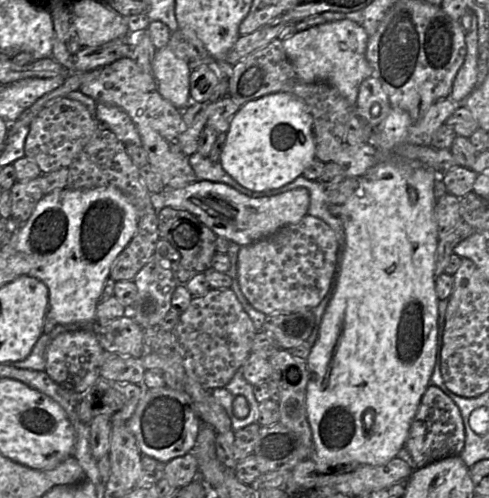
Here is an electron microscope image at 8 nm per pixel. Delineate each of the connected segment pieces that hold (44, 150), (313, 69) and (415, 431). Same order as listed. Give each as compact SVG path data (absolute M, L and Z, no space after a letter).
M61 97L48 103L29 126L25 156L34 161L42 174L68 167L99 129L96 117L80 102Z
M339 20L327 21L297 32L284 40L282 45L299 79L306 83L327 83L337 89L351 105L355 105L360 84L373 74L366 59L368 39L362 25L351 20Z
M427 387L411 423L405 447L416 468L422 468L446 457L459 455L465 441L465 429L459 408L440 388Z

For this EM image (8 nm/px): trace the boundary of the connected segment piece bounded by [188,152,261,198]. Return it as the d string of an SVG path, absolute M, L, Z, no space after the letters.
M198 152L193 153L192 155L188 156L189 163L196 175L197 181L210 181L210 182L217 182L226 184L235 190L239 191L240 193L252 197L252 198L261 198L256 197L255 191L249 190L242 185L238 184L229 174L221 166L220 162L213 162L208 157L202 156Z

